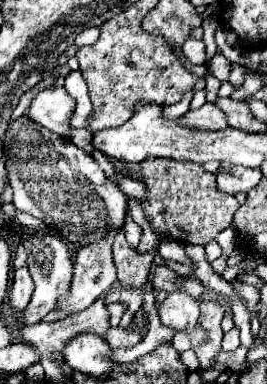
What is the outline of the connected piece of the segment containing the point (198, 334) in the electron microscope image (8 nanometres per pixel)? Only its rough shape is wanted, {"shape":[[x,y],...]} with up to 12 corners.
{"shape":[[181,282],[159,306],[161,324],[187,332],[191,350],[207,340],[199,304]]}

